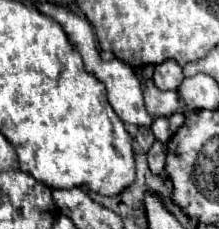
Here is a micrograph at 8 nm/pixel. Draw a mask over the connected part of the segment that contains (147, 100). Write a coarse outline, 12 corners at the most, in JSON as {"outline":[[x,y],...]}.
{"outline":[[152,82],[144,104],[154,118],[168,118],[180,108],[176,92],[160,92]]}

